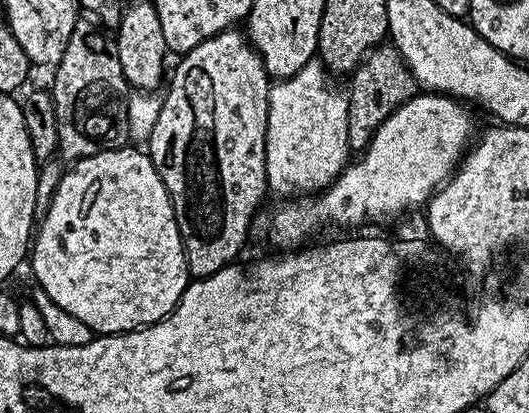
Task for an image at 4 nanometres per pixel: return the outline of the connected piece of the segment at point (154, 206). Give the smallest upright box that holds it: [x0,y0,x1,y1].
[29,146,189,334]

